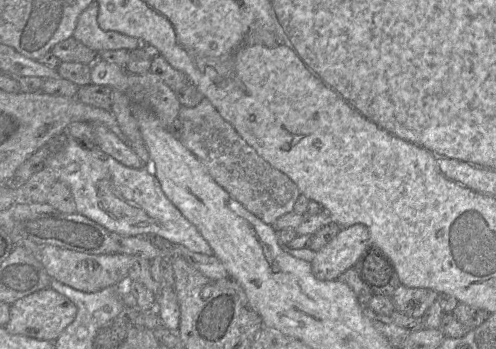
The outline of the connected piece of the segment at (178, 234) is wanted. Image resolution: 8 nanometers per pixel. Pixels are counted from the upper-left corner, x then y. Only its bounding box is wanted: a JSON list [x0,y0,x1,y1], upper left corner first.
[45,134,214,254]

